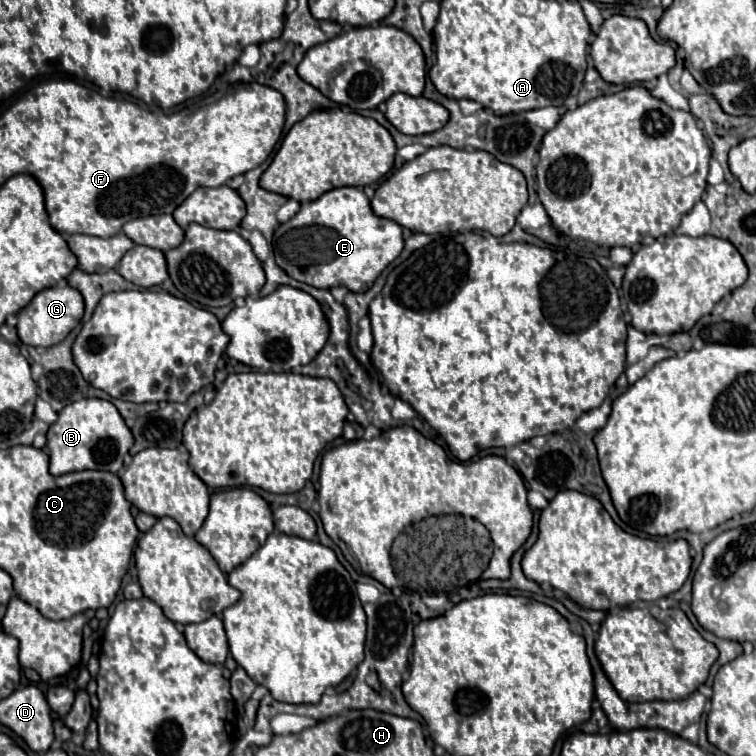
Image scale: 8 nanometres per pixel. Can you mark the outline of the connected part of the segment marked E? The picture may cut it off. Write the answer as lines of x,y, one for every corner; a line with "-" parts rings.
340,187
324,193
316,201
302,203
300,211
274,231
272,245
274,245
276,263
296,281
308,283
318,289
344,285
354,293
364,293
372,287
374,279
400,255
404,239
402,239
402,227
398,223
372,213
370,199
364,195
360,187

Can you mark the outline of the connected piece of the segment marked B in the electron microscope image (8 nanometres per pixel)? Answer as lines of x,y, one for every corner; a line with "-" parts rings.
80,399
66,405
56,423
50,425
46,433
46,447
50,455
50,473
54,477
84,471
84,469
102,469
110,473
118,473
124,465
124,457
134,445
134,437
120,417
118,409
104,399

